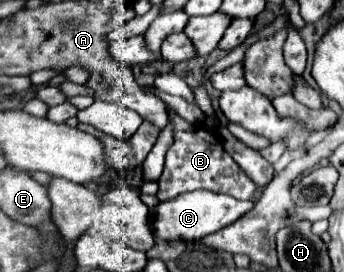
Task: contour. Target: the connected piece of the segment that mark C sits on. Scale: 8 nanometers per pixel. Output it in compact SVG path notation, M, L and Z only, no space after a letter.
M194 190L194 192L184 192L182 196L174 198L174 200L160 202L158 206L154 206L150 210L150 226L152 226L156 240L166 240L166 242L200 240L200 238L214 234L214 232L222 230L224 226L232 224L234 220L238 220L252 208L254 208L252 200L236 200L232 196L214 194L208 190Z

